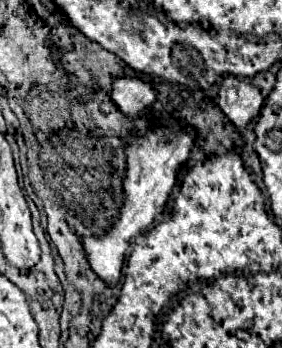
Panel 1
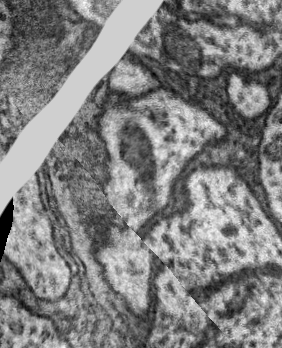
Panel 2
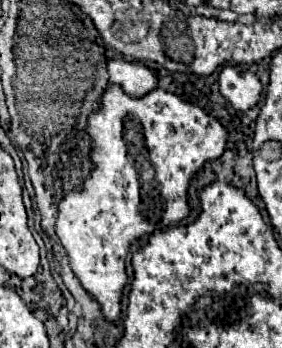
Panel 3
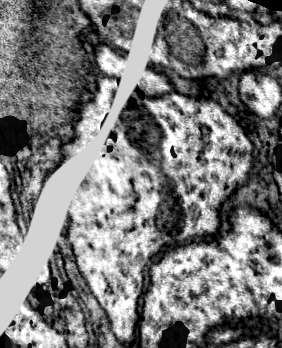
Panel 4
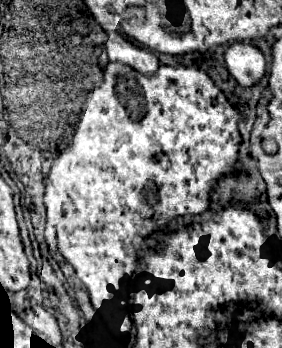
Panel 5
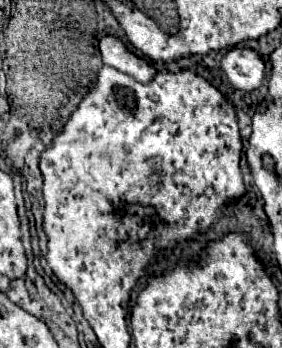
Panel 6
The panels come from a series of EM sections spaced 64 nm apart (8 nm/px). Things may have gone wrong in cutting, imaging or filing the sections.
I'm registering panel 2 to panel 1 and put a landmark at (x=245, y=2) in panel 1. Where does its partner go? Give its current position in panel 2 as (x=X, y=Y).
(x=253, y=1)

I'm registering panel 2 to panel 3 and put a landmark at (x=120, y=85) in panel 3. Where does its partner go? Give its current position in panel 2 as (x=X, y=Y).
(x=118, y=78)

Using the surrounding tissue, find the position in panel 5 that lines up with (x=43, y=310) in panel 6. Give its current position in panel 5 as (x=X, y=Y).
(x=46, y=299)

